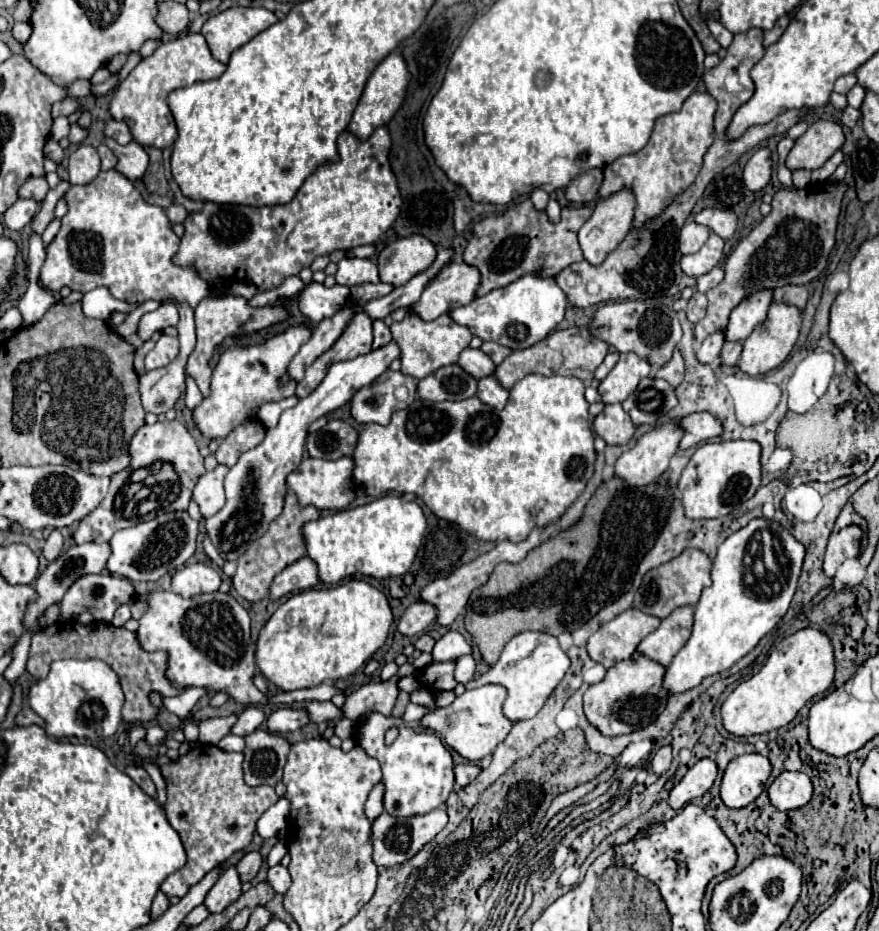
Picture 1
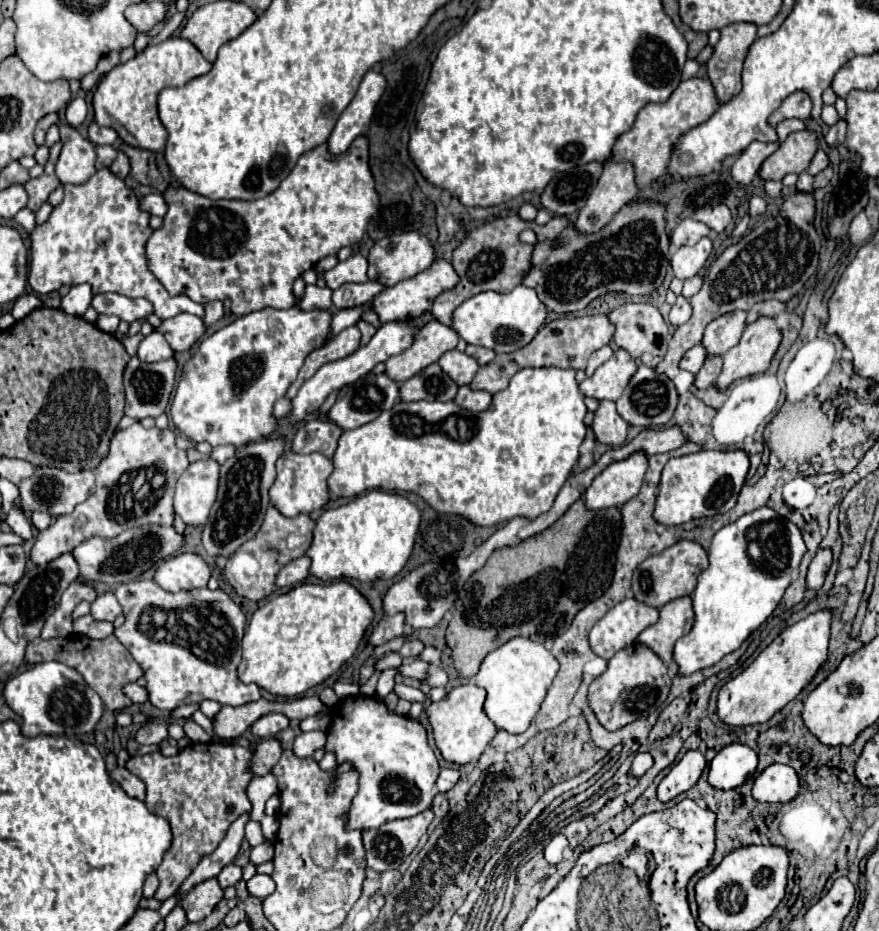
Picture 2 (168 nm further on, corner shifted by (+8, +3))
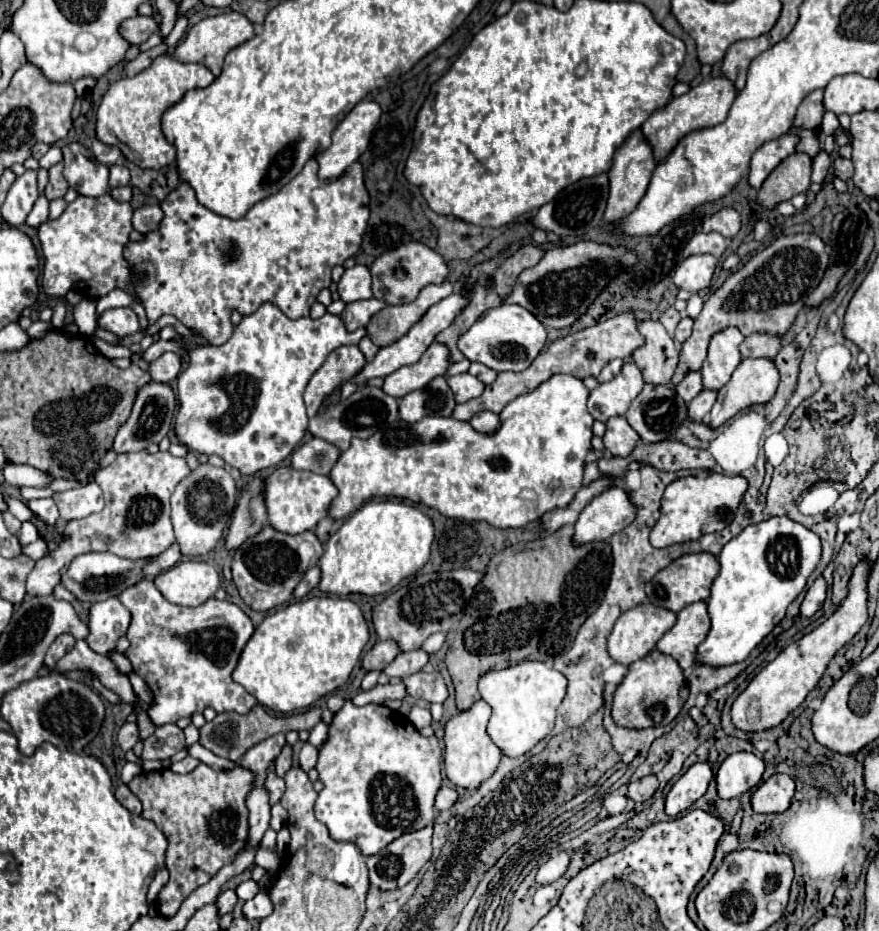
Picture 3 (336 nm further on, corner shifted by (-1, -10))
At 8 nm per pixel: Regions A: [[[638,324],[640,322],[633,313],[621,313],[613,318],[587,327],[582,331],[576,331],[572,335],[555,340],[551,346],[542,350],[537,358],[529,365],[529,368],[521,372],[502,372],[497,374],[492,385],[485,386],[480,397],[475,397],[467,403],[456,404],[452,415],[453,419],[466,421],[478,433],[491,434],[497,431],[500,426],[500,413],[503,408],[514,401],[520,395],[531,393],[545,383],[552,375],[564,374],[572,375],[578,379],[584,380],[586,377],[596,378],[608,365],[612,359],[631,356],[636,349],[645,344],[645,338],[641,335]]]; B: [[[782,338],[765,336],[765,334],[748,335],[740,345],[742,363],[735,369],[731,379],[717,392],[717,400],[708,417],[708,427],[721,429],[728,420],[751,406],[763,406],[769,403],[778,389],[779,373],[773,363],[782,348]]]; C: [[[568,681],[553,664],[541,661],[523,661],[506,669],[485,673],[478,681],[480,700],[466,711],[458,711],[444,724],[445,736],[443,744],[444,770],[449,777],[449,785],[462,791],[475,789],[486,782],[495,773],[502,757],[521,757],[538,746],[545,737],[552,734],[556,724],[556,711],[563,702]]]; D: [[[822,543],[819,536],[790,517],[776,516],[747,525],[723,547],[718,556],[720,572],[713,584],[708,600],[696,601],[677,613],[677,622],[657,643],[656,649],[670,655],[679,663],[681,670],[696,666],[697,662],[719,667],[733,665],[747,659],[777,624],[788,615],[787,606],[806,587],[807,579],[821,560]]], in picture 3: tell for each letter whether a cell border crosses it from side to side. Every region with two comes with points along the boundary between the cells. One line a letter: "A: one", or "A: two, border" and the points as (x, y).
A: two, border (499, 414), (491, 410), (481, 410), (467, 421)
B: two, border (771, 359), (748, 357), (742, 360)
C: two, border (480, 700), (482, 699), (491, 710), (486, 724), (486, 734), (504, 756)
D: two, border (706, 601), (710, 628), (698, 645), (698, 661)

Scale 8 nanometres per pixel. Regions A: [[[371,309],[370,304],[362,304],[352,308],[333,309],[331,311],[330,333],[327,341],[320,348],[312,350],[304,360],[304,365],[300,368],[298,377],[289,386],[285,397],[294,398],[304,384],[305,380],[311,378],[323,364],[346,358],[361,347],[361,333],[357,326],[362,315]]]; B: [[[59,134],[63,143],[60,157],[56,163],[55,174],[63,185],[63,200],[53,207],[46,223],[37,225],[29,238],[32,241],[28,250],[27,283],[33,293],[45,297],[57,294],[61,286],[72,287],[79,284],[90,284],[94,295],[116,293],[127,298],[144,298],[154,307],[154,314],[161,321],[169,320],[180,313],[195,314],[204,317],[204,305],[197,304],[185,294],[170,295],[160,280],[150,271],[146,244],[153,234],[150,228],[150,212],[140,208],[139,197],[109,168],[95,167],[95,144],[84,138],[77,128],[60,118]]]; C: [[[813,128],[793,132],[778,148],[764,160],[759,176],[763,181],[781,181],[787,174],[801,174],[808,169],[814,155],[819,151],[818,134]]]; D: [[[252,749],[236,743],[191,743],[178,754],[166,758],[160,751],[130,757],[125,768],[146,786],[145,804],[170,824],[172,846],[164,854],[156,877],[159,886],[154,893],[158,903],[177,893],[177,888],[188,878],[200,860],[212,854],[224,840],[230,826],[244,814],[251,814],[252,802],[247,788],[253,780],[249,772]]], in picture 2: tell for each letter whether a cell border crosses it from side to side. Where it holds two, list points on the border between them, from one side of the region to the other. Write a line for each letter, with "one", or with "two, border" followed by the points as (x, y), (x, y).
A: two, border (354, 326), (348, 325), (344, 327), (327, 340)
B: two, border (97, 171), (81, 183), (65, 183), (63, 185)
C: one
D: one

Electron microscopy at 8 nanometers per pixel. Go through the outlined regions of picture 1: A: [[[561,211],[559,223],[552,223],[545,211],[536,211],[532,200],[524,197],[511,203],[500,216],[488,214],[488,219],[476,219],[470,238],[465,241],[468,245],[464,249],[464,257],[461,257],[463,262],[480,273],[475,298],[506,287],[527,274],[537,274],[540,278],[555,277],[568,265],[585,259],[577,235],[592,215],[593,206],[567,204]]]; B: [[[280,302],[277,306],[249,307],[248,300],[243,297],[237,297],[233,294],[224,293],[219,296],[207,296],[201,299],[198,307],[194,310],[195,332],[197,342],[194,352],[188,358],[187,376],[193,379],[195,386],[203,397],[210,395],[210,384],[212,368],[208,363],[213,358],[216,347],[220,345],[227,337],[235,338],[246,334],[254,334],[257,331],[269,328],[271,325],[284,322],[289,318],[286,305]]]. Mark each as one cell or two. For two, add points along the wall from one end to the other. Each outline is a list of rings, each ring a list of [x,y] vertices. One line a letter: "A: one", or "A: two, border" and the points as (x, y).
A: one
B: one

